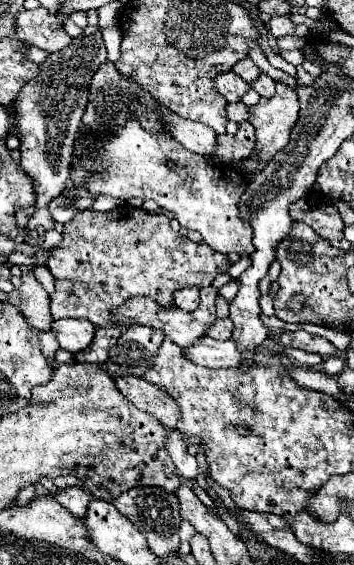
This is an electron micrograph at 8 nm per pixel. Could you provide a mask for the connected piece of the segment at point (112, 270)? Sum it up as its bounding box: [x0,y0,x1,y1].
[49,207,227,327]

